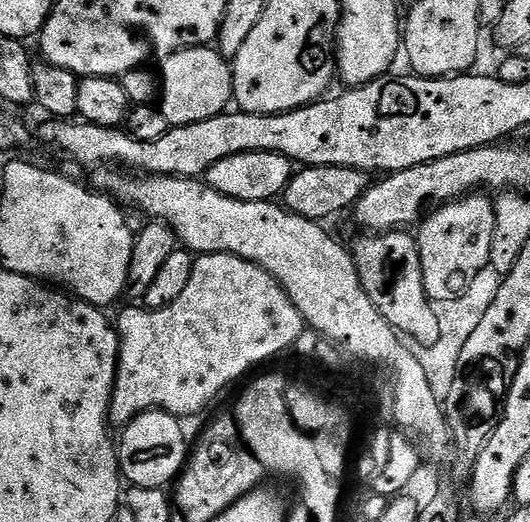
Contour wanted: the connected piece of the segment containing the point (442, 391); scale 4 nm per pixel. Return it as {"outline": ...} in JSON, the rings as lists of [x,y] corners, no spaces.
{"outline":[[[488,265],[471,282],[471,286],[463,293],[456,297],[455,300],[431,300],[431,312],[434,313],[435,320],[438,321],[439,340],[431,346],[417,346],[412,349],[413,355],[419,364],[422,365],[423,373],[427,377],[427,382],[431,387],[438,401],[443,402],[451,392],[452,382],[455,381],[455,373],[459,364],[460,353],[467,344],[469,337],[479,328],[480,321],[487,310],[491,308],[492,301],[499,294],[499,288],[504,282],[504,275],[498,272],[496,268]]]}

